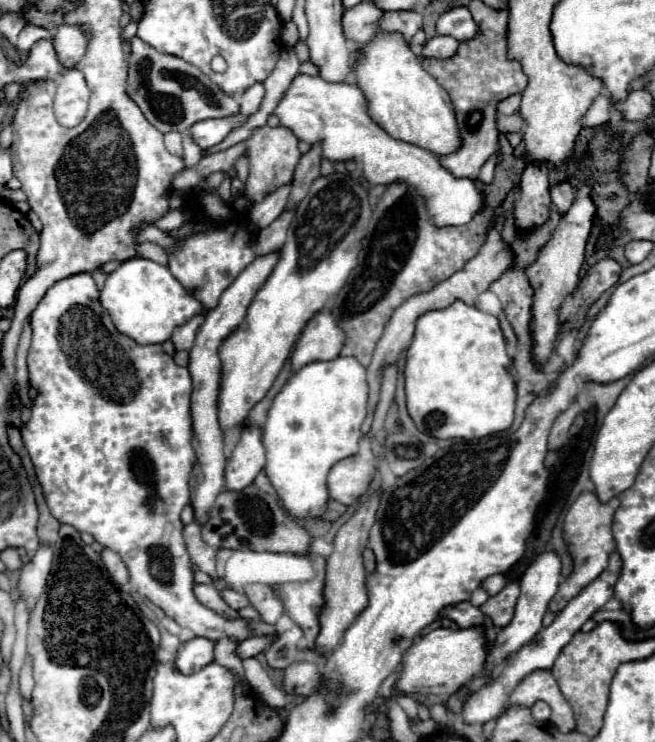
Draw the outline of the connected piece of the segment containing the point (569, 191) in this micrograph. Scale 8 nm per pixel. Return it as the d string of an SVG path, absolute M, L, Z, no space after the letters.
M569 181L551 185L551 201L557 205L559 213L565 213L573 203L573 185Z

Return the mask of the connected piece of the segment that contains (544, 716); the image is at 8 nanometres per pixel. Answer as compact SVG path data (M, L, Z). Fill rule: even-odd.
M537 701L537 703L531 707L531 713L533 713L535 721L541 721L541 723L549 721L549 717L551 717L551 709L549 709L549 705L547 705L545 701Z

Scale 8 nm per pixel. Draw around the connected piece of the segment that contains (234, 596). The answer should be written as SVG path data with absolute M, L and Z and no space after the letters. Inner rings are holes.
M223 589L221 595L223 595L225 603L227 603L229 607L233 607L233 609L243 609L243 607L249 605L249 599L247 599L245 593L241 593L241 591L235 591L235 589Z

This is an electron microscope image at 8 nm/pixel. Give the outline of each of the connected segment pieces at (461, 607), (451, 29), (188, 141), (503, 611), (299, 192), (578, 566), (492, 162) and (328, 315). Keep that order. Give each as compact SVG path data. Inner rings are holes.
M463 601L463 603L457 603L457 605L451 605L451 607L447 607L447 609L443 609L441 613L439 613L439 617L447 617L447 619L451 619L451 621L455 621L461 629L467 629L467 627L475 627L475 625L485 625L483 623L483 613L477 609L477 607L473 607L473 605L469 605L469 601Z
M455 7L455 9L451 9L439 17L437 33L449 35L457 41L467 41L467 39L475 37L477 25L475 25L467 7Z
M183 133L183 161L185 161L187 169L193 169L201 161L201 157L203 157L201 153L203 151L193 141L193 137L189 137L189 133Z
M511 581L501 593L497 593L495 597L489 597L479 609L493 619L495 627L505 627L513 619L517 597L519 597L519 583Z
M313 145L311 151L301 157L301 161L299 161L299 165L295 169L293 191L291 191L291 197L287 201L287 209L301 203L301 199L309 191L309 185L319 177L319 165L321 165L321 147Z
M593 491L579 495L577 501L569 507L565 523L563 523L563 531L565 531L565 541L569 543L573 559L575 559L575 571L563 585L559 585L557 595L549 603L551 611L561 611L585 585L589 585L595 577L601 575L601 571L607 569L609 555L617 549L617 543L615 543L615 537L613 537L613 531L611 531L613 513L615 513L617 507L619 507L617 499L601 503L601 501L597 501L597 495Z
M498 154L492 155L485 165L481 168L478 179L484 184L489 184L493 181L495 175L495 167L498 162Z
M331 311L315 313L307 327L303 329L295 351L291 355L293 371L301 369L311 361L331 361L341 353L341 345L345 343L345 333L341 333L341 325Z

